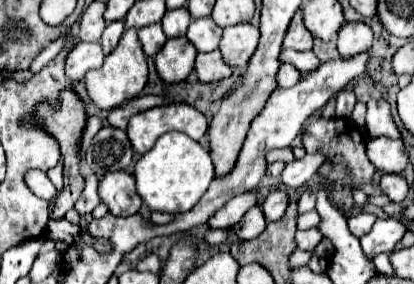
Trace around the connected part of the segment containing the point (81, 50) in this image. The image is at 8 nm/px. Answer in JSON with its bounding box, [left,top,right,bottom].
[65,42,103,80]

